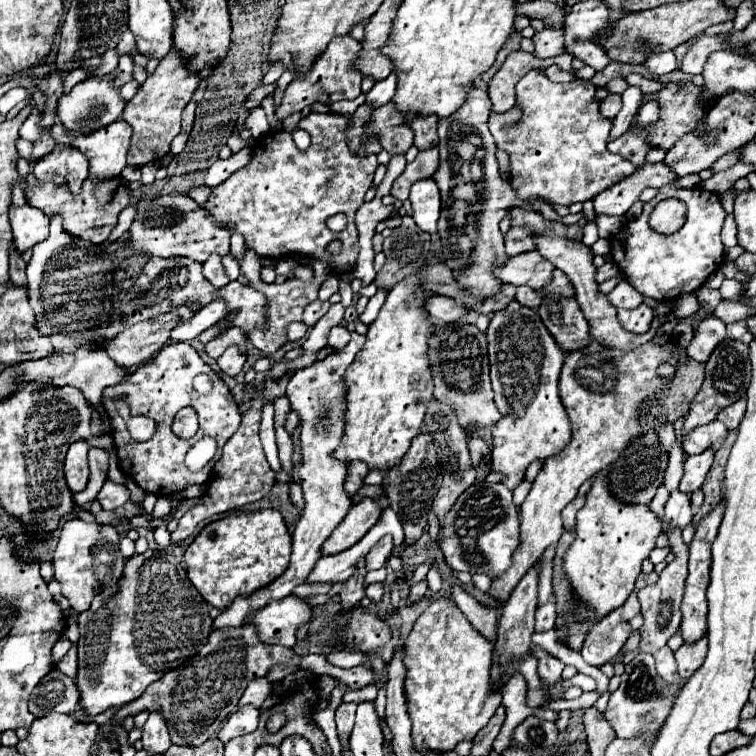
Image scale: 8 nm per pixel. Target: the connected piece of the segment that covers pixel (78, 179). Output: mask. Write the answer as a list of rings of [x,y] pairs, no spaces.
[[[56,145],[54,153],[46,157],[46,161],[38,161],[34,165],[34,177],[38,181],[50,181],[54,185],[68,183],[72,193],[80,193],[82,183],[88,177],[88,161],[86,155],[70,145]]]

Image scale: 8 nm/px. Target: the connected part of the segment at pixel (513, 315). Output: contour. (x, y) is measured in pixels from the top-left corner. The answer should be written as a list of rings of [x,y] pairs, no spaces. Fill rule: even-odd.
[[[508,305],[504,311],[494,313],[488,327],[488,357],[490,357],[490,379],[494,389],[494,401],[502,411],[502,419],[492,429],[492,471],[502,473],[502,485],[510,491],[524,481],[526,469],[532,461],[546,461],[558,455],[570,443],[570,419],[562,409],[558,397],[558,373],[562,369],[564,353],[558,349],[554,337],[542,325],[534,309],[522,305]]]

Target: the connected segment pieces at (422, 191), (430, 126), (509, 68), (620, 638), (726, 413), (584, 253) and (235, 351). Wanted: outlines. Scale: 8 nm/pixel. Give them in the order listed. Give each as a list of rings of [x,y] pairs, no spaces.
[[[434,179],[416,181],[410,189],[410,203],[416,225],[426,233],[436,233],[436,223],[440,217],[440,191]]]
[[[414,117],[410,129],[414,131],[414,147],[418,147],[418,151],[438,145],[436,117]]]
[[[514,51],[508,55],[500,71],[494,75],[488,87],[488,95],[492,101],[492,111],[494,113],[506,113],[516,105],[516,83],[532,69],[546,69],[556,64],[562,70],[571,72],[573,70],[572,61],[574,57],[567,53],[560,56],[538,59],[532,53],[526,51]]]
[[[654,571],[648,575],[640,573],[636,579],[636,589],[628,597],[628,601],[592,627],[592,631],[588,633],[588,637],[580,649],[586,663],[602,667],[604,663],[612,661],[618,655],[618,651],[622,649],[622,645],[630,637],[628,619],[632,619],[640,611],[640,603],[636,597],[638,591],[646,585],[656,583],[656,581],[658,581],[658,575]]]
[[[740,399],[734,405],[728,405],[726,409],[722,409],[718,413],[718,421],[722,421],[728,431],[734,431],[734,429],[738,429],[738,425],[744,417],[744,411],[746,411],[746,399]]]
[[[538,235],[534,237],[534,243],[536,243],[536,249],[538,249],[538,253],[542,257],[546,257],[556,269],[564,271],[570,277],[570,281],[572,281],[572,285],[576,289],[576,301],[578,301],[578,305],[580,305],[580,309],[582,309],[582,313],[584,313],[584,317],[586,317],[586,321],[590,325],[590,335],[600,345],[614,347],[614,349],[620,349],[622,353],[628,353],[628,351],[632,351],[632,349],[636,349],[642,343],[648,343],[652,339],[650,335],[642,337],[642,335],[634,335],[634,333],[628,333],[628,331],[622,329],[622,325],[620,325],[620,321],[616,317],[614,305],[610,305],[606,295],[602,295],[598,291],[598,283],[594,279],[596,267],[592,265],[592,251],[586,245],[582,245],[582,243],[574,241],[574,239],[566,239],[566,237],[538,237]]]
[[[228,347],[220,357],[218,357],[218,367],[220,367],[220,371],[222,373],[226,373],[228,377],[236,377],[240,371],[242,371],[242,367],[244,367],[244,363],[246,363],[246,355],[238,349],[238,347]]]

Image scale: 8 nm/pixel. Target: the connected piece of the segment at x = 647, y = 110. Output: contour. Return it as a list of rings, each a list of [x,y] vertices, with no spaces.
[[[648,101],[640,107],[638,111],[638,123],[642,127],[648,127],[648,125],[654,125],[658,121],[658,115],[660,115],[660,109],[658,109],[658,103],[656,101]]]

